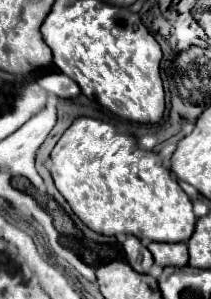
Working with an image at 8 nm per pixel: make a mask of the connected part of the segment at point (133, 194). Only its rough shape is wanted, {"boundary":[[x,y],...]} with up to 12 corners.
{"boundary":[[77,118],[51,176],[99,234],[187,242],[191,200],[155,152]]}

